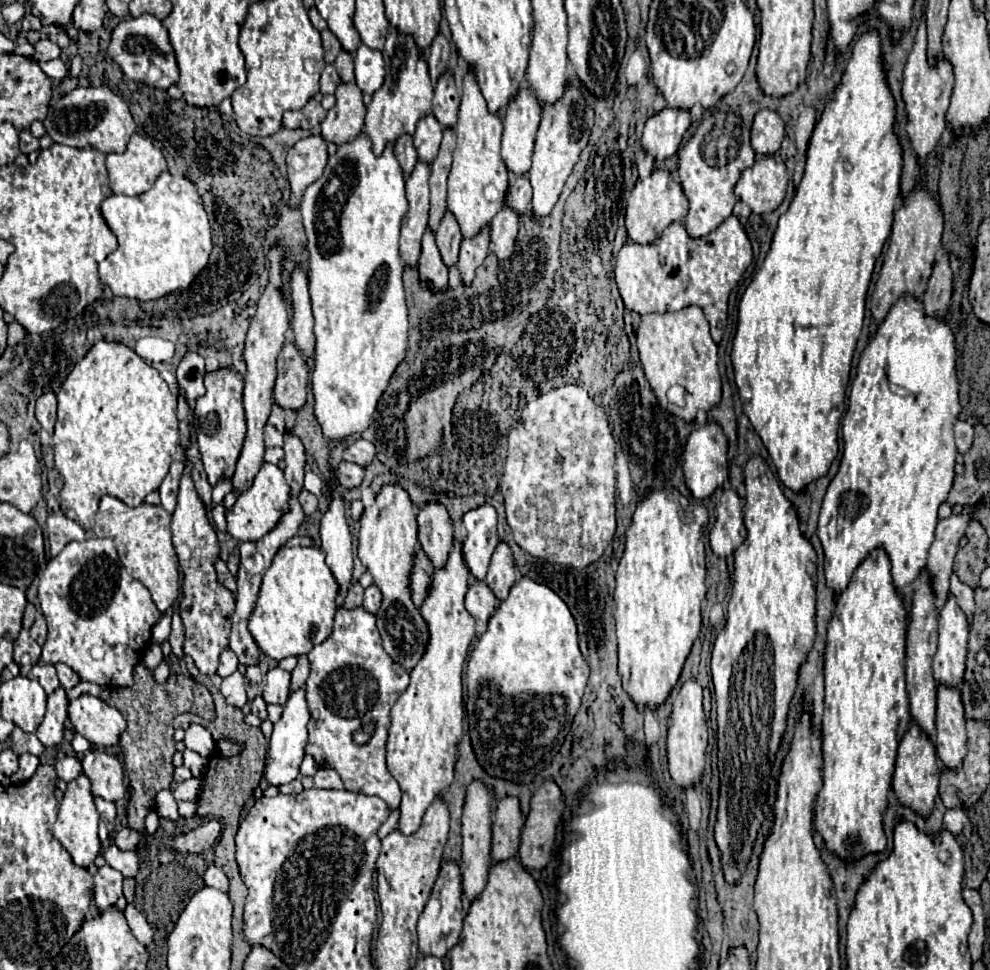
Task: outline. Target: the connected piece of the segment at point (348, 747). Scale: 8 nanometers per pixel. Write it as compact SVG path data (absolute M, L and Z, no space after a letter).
M338 608L330 638L312 650L308 654L308 660L310 660L310 678L306 682L306 700L312 718L308 722L308 744L304 752L312 756L318 766L336 770L340 778L346 782L346 790L366 796L378 796L388 804L388 810L396 810L400 806L400 786L386 770L384 744L388 736L390 710L392 704L400 698L400 694L408 688L410 682L408 672L404 672L400 664L392 664L392 658L382 648L382 640L376 628L376 618L364 612L364 608L356 610Z

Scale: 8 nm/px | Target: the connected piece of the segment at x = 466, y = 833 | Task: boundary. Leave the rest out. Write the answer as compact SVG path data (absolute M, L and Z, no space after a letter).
M472 782L468 786L466 794L466 804L464 804L464 814L462 814L462 838L464 838L464 848L462 848L462 888L464 894L470 902L474 902L486 888L488 882L488 872L492 866L492 856L490 856L490 846L492 846L492 820L490 820L490 792L484 784Z

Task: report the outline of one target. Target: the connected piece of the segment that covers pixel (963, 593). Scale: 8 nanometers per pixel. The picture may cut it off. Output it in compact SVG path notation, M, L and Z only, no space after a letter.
M952 574L950 592L954 594L954 598L956 598L960 610L966 614L968 622L972 624L972 616L974 616L974 592L972 592L972 588L968 588L966 584L962 584L962 582Z

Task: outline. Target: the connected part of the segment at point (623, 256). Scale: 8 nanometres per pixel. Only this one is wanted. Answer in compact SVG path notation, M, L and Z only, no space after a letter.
M732 214L706 236L692 238L682 222L672 222L652 244L628 240L616 256L616 284L626 308L644 312L672 312L696 304L704 310L714 342L722 340L726 328L728 296L752 262L752 244L744 226Z

